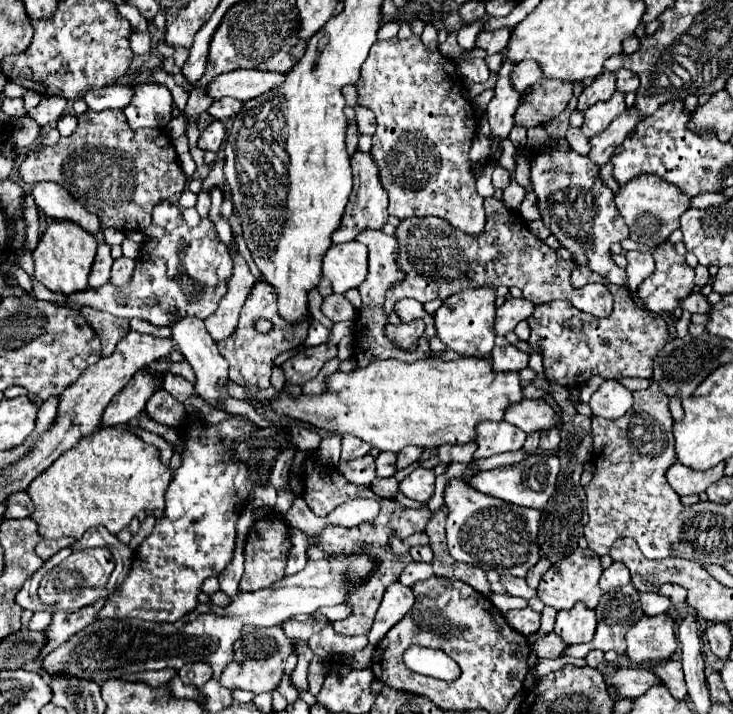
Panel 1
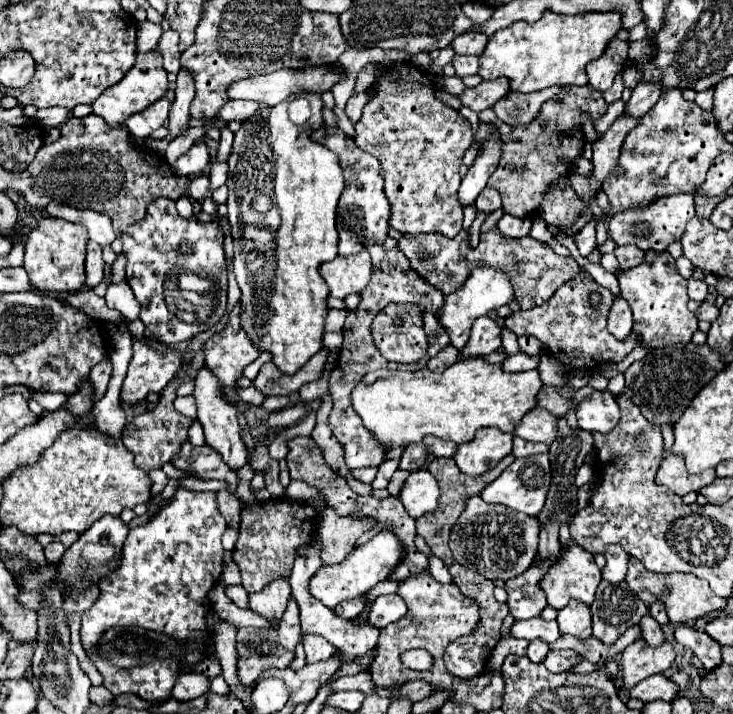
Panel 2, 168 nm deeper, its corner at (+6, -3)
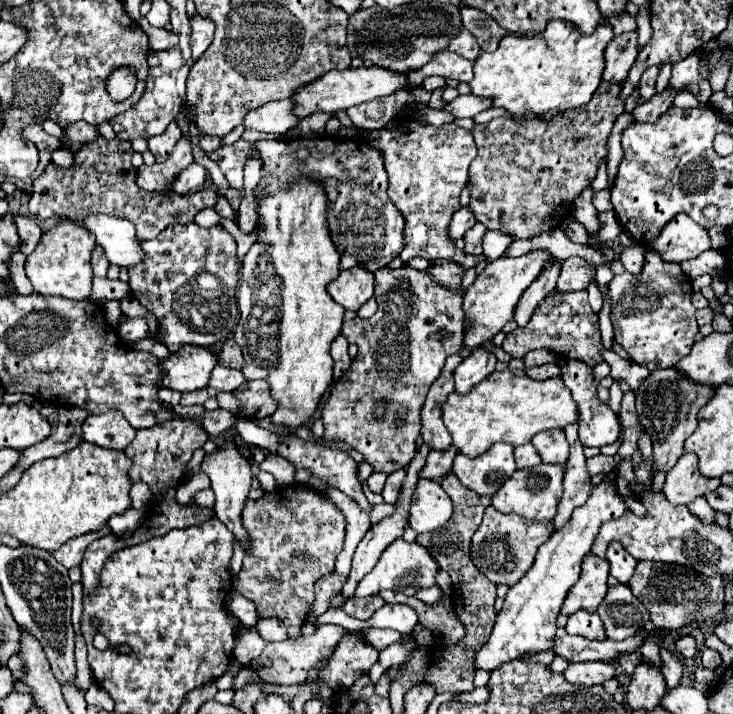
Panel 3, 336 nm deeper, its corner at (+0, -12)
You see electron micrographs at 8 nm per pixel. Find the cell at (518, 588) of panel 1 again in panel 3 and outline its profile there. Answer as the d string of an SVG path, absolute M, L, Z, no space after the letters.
M610 480L600 482L592 488L586 504L578 506L572 512L572 518L568 524L564 524L560 530L552 534L548 542L544 542L538 548L536 562L526 572L526 576L508 590L504 608L496 616L496 624L492 628L492 634L488 642L478 650L478 656L474 660L476 670L496 670L506 662L524 658L526 654L536 654L544 650L552 650L554 646L554 634L556 634L556 616L562 608L562 602L568 594L568 590L578 582L582 558L590 554L592 542L598 536L598 530L604 522L620 518L628 506L620 498L616 484Z

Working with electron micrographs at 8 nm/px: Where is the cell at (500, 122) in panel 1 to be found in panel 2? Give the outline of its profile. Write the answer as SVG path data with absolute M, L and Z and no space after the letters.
M492 129L490 137L484 139L476 161L472 163L468 175L462 179L462 185L458 189L462 205L470 205L476 201L478 193L486 187L490 175L496 171L498 161L500 161L500 131Z

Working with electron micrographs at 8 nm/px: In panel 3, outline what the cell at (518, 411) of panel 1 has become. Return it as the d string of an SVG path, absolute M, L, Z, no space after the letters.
M564 430L540 432L532 438L532 444L546 464L564 464L568 460L568 442Z

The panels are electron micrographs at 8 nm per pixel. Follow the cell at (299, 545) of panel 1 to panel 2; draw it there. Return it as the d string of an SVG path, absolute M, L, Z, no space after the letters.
M280 577L272 583L268 583L268 587L264 587L262 591L258 593L250 593L248 599L250 599L250 609L268 617L270 621L274 619L280 619L288 601L290 601L290 581L288 577Z

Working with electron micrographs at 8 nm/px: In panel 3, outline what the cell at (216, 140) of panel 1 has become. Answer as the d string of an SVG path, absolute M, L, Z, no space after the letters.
M192 162L192 164L176 178L176 182L174 182L174 192L176 192L176 194L182 194L182 196L188 196L190 192L200 190L200 186L204 184L204 180L206 180L206 170L204 170L200 164Z

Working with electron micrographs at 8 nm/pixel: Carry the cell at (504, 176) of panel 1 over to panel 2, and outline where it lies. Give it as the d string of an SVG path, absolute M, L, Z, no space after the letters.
M484 187L484 191L476 199L478 211L496 211L500 207L500 191L492 187Z

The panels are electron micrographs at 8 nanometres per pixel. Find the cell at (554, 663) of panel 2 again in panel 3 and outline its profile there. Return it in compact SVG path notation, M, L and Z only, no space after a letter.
M572 662L564 670L564 678L572 684L596 686L616 676L616 668L610 662Z

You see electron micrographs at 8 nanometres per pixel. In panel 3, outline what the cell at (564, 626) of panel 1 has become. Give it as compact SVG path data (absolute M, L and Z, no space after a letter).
M578 610L572 616L568 616L568 626L566 626L568 634L578 634L584 636L588 640L602 640L606 638L604 632L604 624L600 620L600 616L594 612L586 612L586 610Z

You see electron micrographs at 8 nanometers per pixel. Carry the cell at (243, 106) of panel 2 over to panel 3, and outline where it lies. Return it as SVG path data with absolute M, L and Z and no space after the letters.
M292 100L270 102L258 110L248 112L244 126L250 130L260 130L260 132L286 134L288 130L292 130L300 122L300 118L292 110L294 110Z

